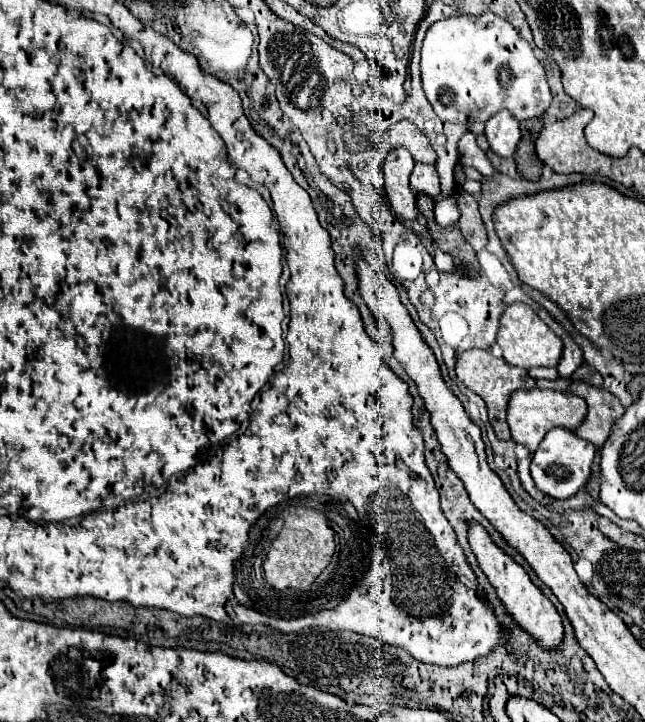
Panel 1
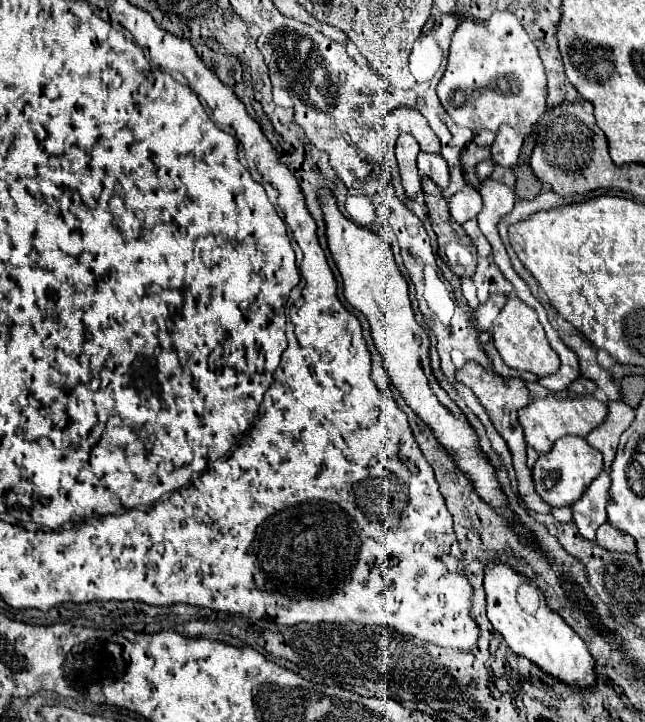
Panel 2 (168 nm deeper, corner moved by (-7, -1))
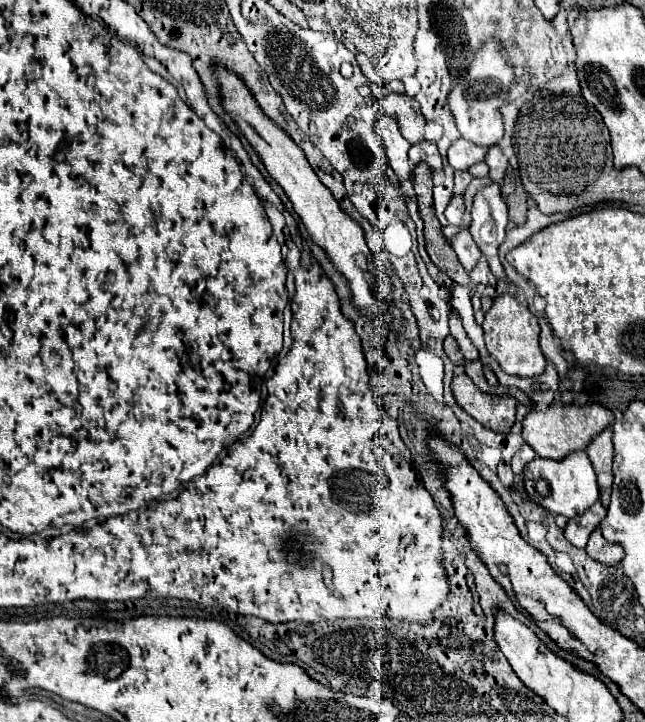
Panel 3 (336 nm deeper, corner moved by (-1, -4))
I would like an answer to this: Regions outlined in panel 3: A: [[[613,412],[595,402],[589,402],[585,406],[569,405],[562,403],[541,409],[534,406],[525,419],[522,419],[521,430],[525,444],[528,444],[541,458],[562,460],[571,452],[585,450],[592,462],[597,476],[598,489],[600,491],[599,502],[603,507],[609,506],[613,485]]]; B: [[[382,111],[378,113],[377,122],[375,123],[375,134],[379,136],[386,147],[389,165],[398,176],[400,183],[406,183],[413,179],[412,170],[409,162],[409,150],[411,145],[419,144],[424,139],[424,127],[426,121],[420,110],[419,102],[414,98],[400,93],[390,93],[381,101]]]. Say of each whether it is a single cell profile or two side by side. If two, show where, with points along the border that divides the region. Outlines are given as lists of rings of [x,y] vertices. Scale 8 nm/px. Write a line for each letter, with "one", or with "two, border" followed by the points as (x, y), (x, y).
A: two, border (611, 425), (599, 431), (588, 442), (585, 449)
B: two, border (382, 110), (397, 123), (399, 131), (410, 145)

